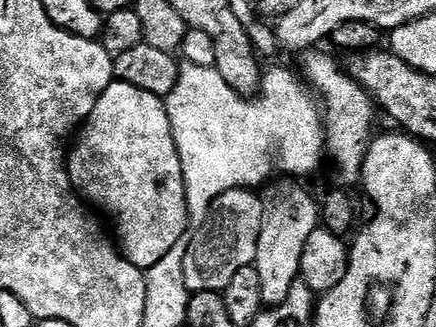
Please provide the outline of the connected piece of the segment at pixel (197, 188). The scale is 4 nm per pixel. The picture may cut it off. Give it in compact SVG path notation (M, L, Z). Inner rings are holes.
M181 63L178 86L174 86L172 93L167 96L166 107L170 118L170 130L174 134L174 146L182 162L188 219L193 225L198 226L207 218L213 202L222 194L235 188L259 189L273 175L271 172L275 164L284 171L281 173L289 177L305 178L304 176L310 175L319 166L320 159L325 159L321 105L310 91L309 85L302 82L297 73L296 76L288 68L272 68L269 72L267 69L260 81L258 95L249 98L239 96L228 85L226 78L218 74L216 67Z

